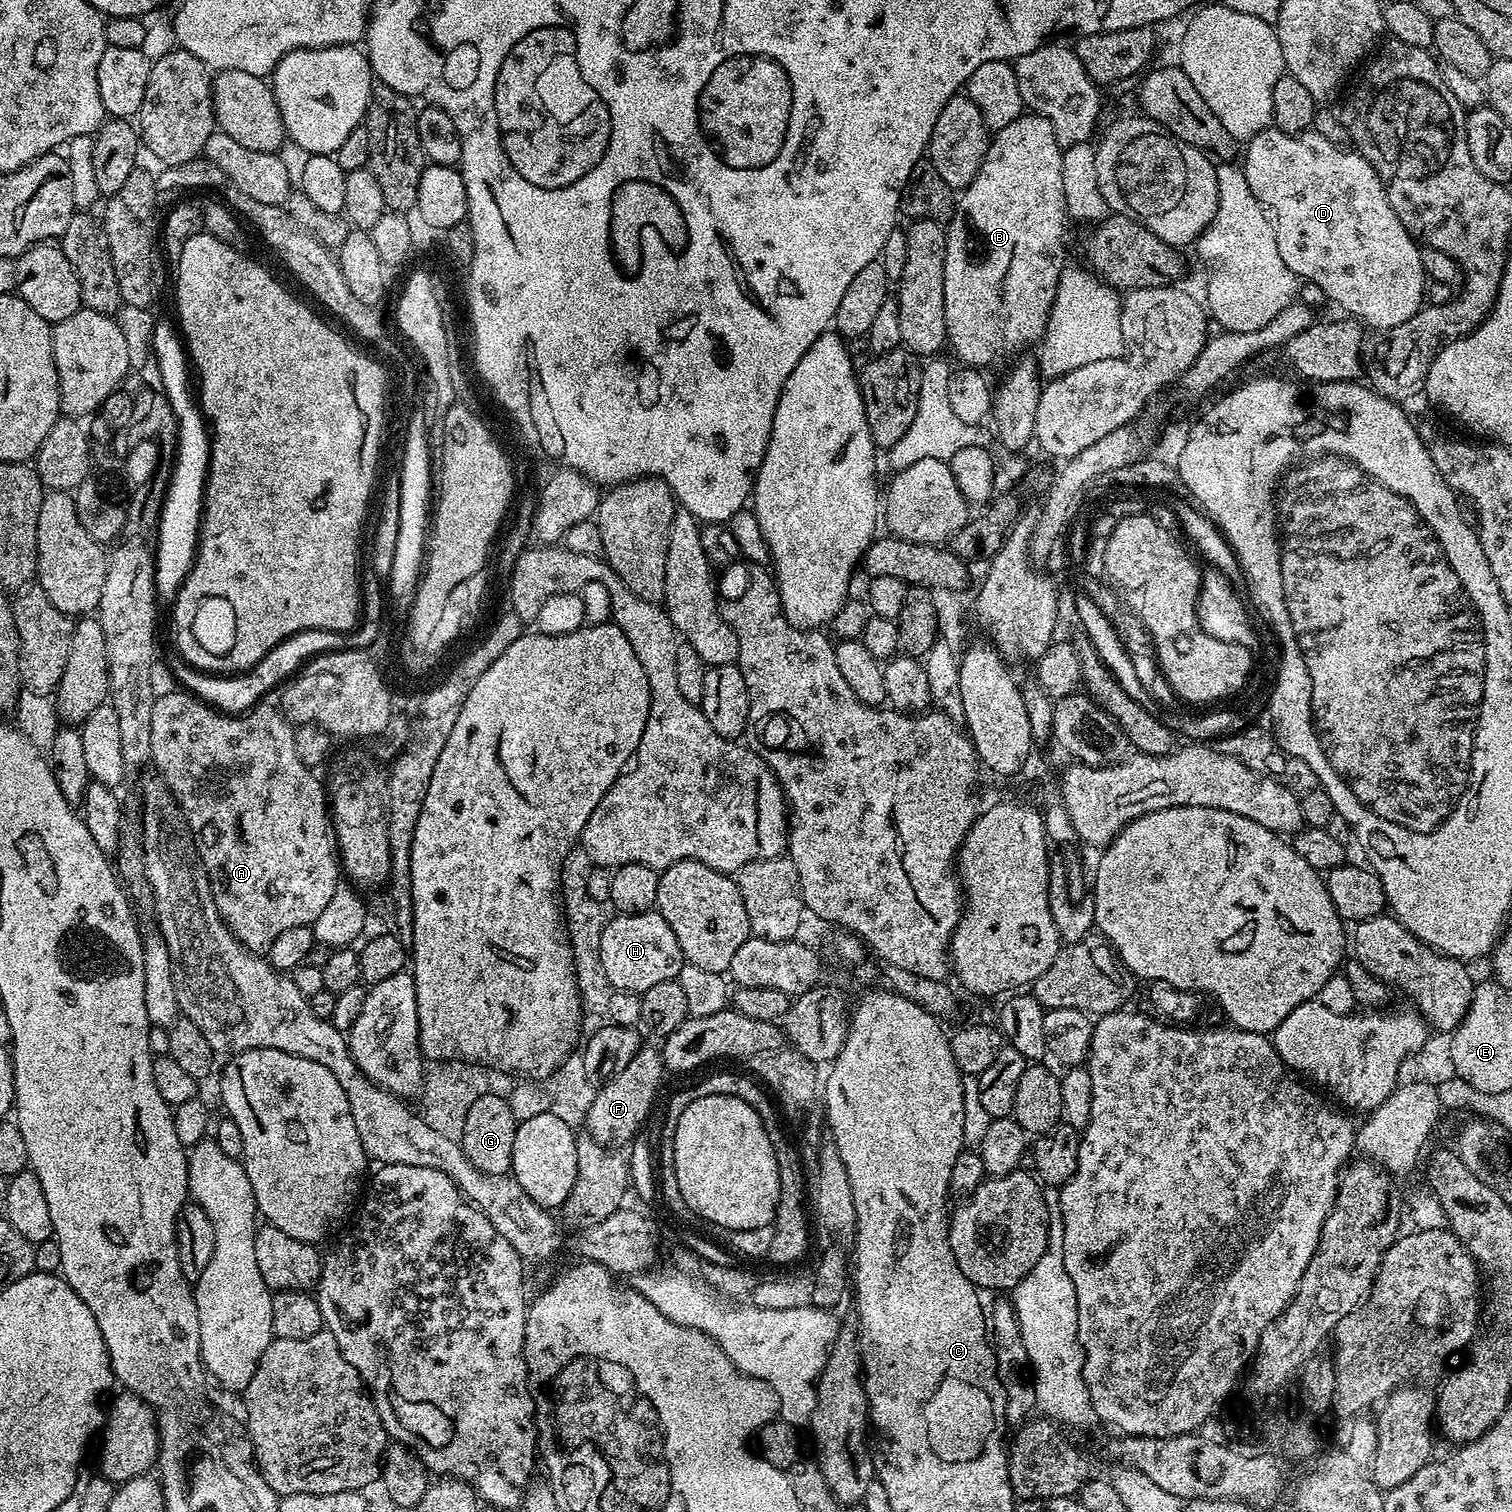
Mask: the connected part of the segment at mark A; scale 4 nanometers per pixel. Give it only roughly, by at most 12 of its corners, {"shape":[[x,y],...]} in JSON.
{"shape":[[155,697],[151,767],[251,952],[342,884],[277,705]]}

